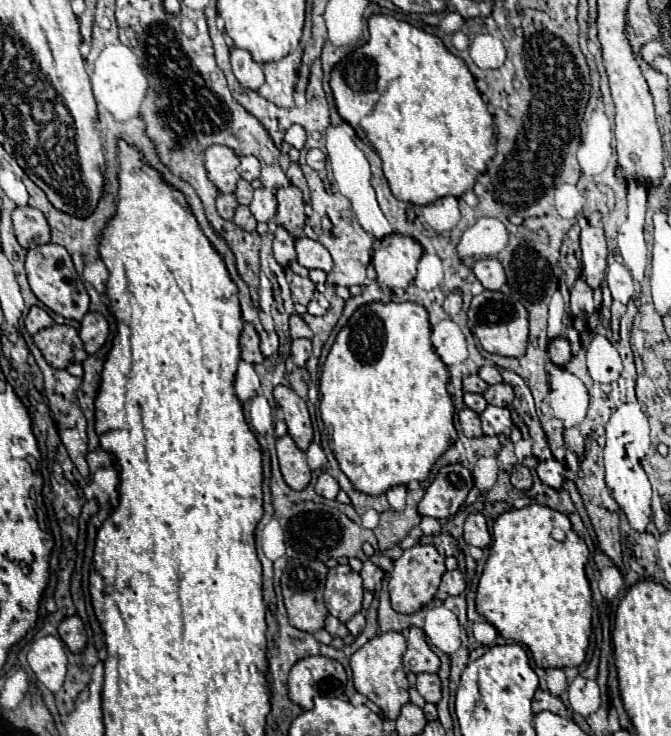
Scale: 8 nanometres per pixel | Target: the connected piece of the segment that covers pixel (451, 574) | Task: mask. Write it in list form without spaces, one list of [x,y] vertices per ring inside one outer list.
[[[455,569],[455,571],[447,571],[447,573],[443,575],[443,579],[441,579],[439,589],[445,591],[447,595],[459,595],[459,593],[463,593],[463,589],[465,589],[465,579],[463,579],[461,571],[457,571],[457,569]]]

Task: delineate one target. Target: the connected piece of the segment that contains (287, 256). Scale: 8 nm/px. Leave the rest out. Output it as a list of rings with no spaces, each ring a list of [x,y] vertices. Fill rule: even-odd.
[[[279,227],[275,231],[275,241],[273,241],[273,255],[277,259],[277,263],[287,269],[291,263],[295,263],[295,245],[293,245],[293,239],[289,237],[289,233]]]

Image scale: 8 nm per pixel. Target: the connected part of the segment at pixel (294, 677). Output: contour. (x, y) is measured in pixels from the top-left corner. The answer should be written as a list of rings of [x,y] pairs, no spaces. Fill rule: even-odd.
[[[305,657],[289,671],[289,699],[301,709],[311,709],[313,697],[345,697],[347,675],[339,661],[329,657]]]

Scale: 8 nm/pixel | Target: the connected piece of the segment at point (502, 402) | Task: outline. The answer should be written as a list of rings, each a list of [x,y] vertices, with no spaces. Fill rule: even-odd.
[[[497,383],[497,385],[489,385],[489,389],[483,393],[485,401],[489,405],[497,405],[497,407],[509,407],[515,393],[507,383]]]

